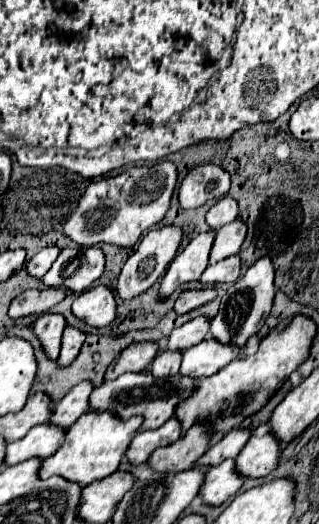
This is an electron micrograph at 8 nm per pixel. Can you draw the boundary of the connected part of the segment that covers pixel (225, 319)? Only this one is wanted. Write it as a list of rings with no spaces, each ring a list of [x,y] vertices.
[[[269,256],[259,258],[239,280],[235,280],[227,292],[225,298],[221,298],[219,314],[211,320],[211,336],[221,340],[221,342],[235,342],[239,346],[247,344],[251,334],[257,334],[261,324],[271,312],[273,298],[275,298],[275,288],[273,288],[273,278],[275,278],[275,268]]]

